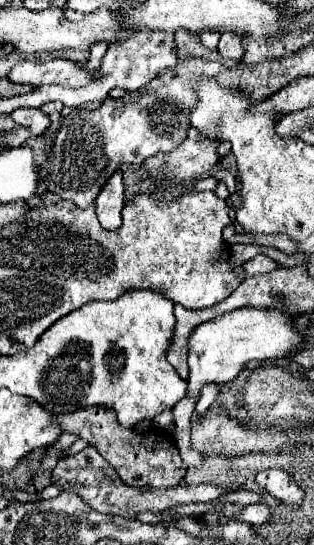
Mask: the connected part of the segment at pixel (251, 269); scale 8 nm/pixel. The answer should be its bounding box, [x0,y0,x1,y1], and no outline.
[244,254,278,276]

